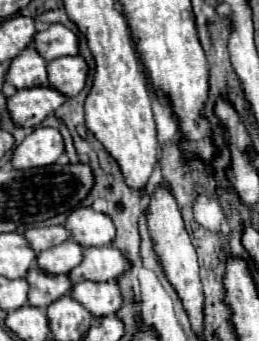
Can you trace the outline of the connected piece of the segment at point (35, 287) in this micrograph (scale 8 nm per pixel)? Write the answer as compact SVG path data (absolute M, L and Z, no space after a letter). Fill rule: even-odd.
M29 268L25 280L29 284L27 304L41 310L65 296L71 288L71 280L67 278L67 274L45 274L39 268Z

